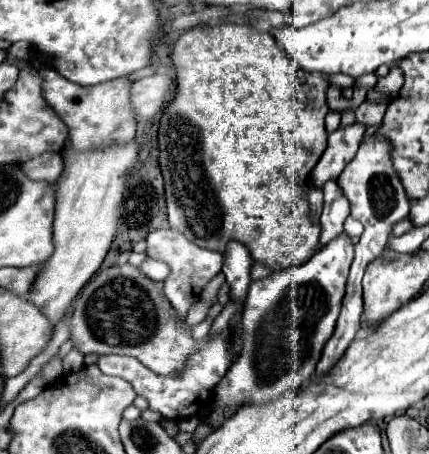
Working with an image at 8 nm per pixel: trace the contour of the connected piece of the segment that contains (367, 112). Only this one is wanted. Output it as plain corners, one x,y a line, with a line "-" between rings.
364,101
360,103
360,107
356,109
356,119
368,127
376,125
382,121
384,113
388,109
388,103
376,103
376,101

